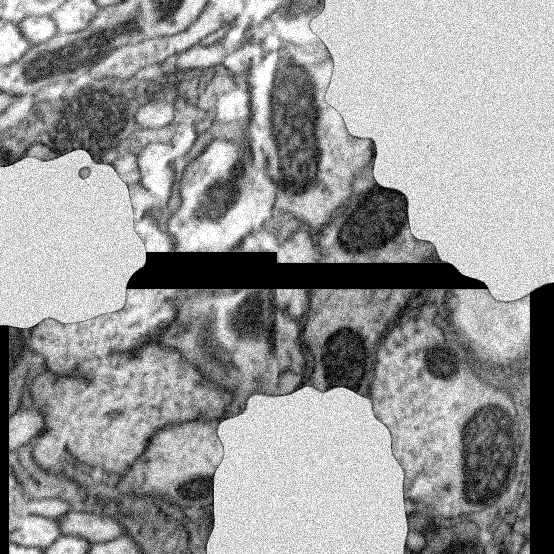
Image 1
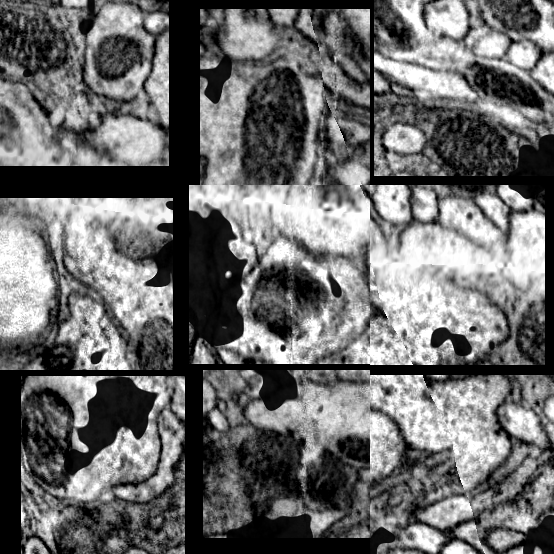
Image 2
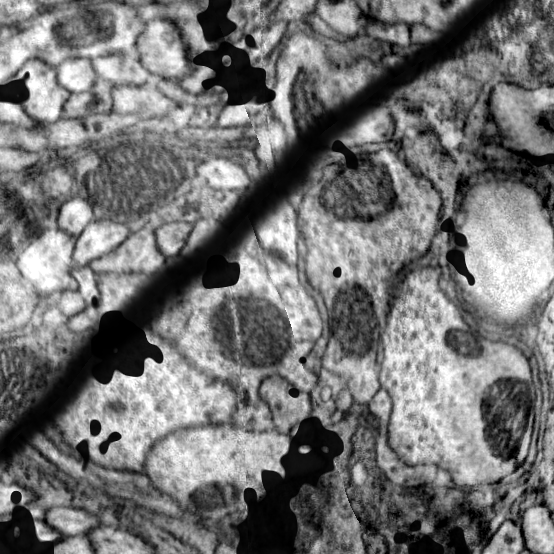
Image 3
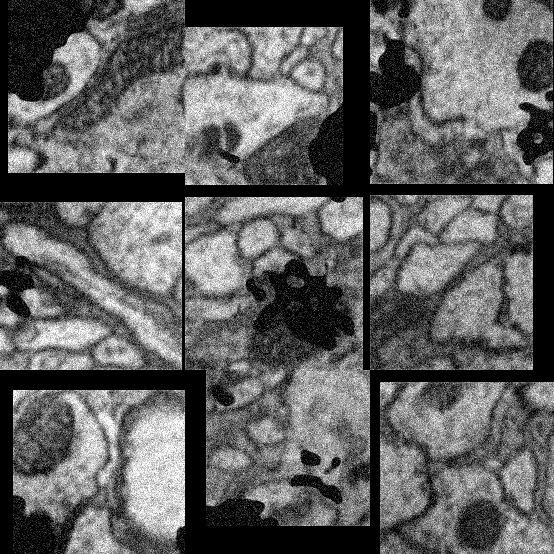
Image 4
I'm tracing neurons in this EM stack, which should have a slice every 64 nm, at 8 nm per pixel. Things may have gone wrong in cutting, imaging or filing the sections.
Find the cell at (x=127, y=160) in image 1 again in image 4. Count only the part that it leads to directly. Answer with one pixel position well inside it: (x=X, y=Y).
(x=489, y=199)

